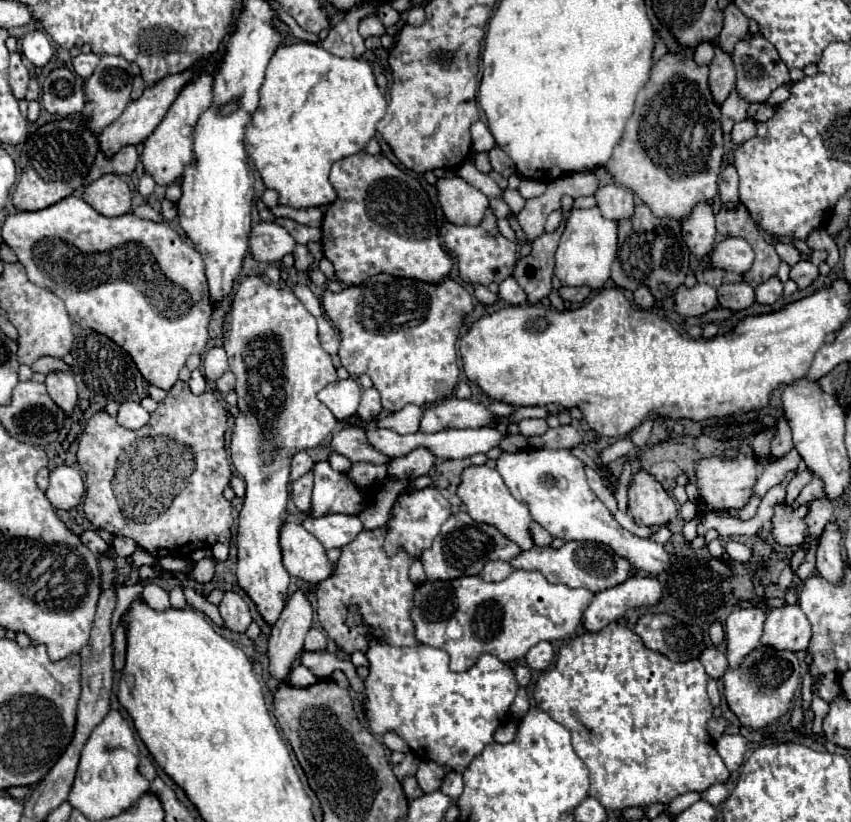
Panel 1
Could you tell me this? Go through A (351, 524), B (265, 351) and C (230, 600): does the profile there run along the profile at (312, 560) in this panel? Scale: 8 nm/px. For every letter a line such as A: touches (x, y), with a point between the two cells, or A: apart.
A: touches (313, 535)
B: touches (281, 550)
C: apart

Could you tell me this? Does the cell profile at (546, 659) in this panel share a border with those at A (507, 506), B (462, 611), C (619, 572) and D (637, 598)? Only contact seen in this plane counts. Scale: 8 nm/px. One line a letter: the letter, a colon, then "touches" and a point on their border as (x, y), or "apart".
A: apart
B: touches (535, 645)
C: apart
D: apart

